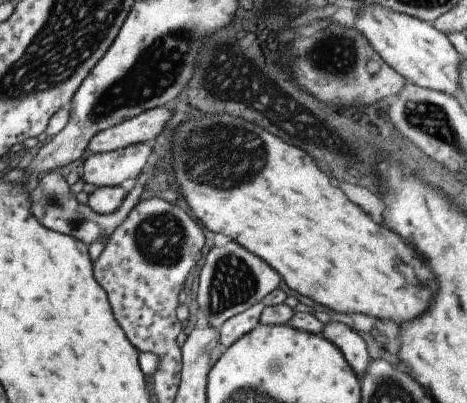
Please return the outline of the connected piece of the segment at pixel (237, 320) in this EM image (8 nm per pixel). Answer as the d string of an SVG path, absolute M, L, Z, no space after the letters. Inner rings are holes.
M257 302L245 311L227 318L224 323L220 325L219 329L217 329L221 345L224 348L229 347L242 335L251 331L253 327L258 324L258 317L264 307L261 302Z

